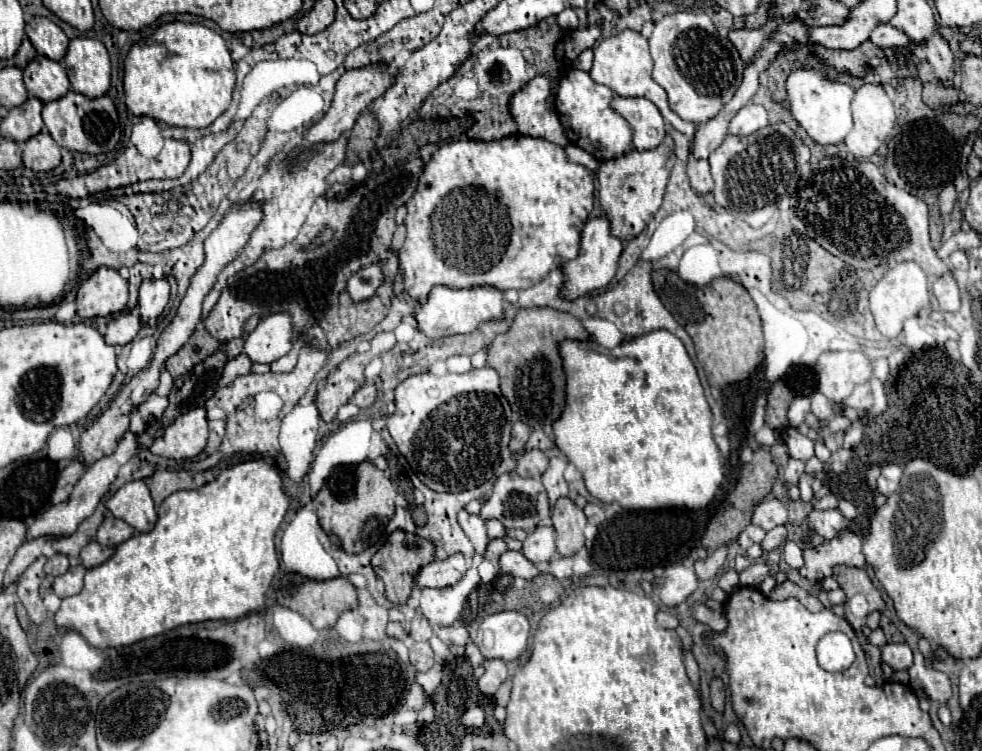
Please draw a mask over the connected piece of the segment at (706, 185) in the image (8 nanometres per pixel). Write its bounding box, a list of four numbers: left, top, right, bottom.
[688,158,714,194]

